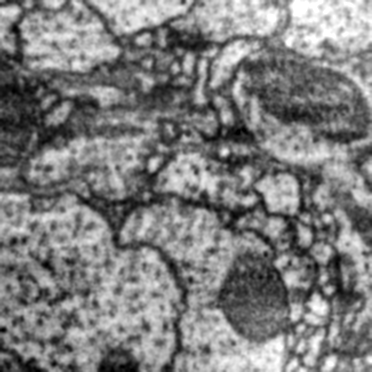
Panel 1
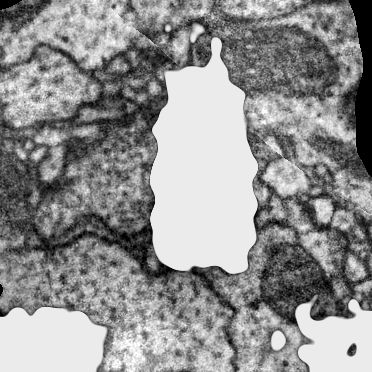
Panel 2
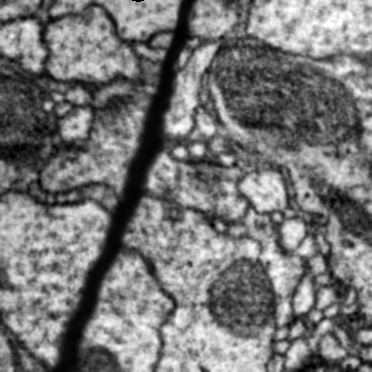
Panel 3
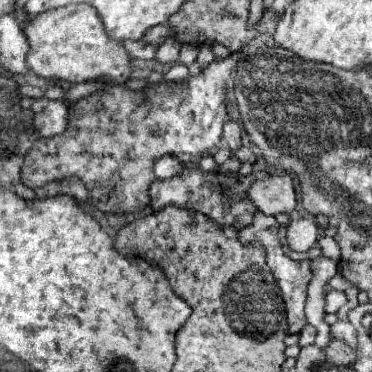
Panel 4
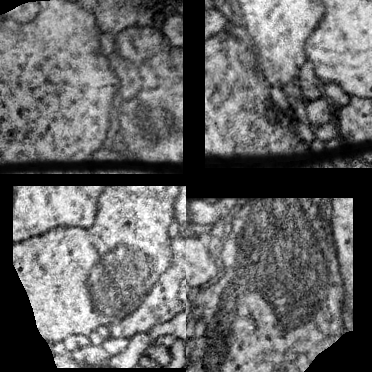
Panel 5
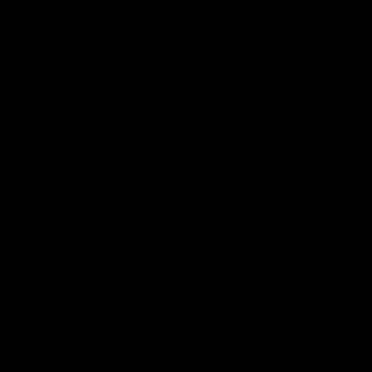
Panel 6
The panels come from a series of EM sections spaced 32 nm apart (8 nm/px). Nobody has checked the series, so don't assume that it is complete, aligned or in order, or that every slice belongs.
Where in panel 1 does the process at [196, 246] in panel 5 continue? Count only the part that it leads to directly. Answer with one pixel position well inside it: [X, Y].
[281, 192]

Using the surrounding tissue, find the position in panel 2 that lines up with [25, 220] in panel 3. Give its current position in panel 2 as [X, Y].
[33, 273]

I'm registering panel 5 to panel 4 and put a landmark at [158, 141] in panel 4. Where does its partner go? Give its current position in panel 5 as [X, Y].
[234, 148]

